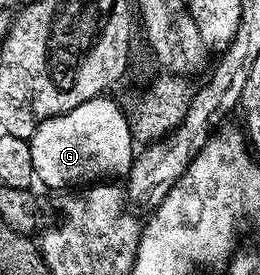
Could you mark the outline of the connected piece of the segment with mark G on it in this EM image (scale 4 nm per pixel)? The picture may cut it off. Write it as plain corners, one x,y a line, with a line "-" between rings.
106,94
97,96
88,102
84,102
80,106
76,106
72,110
68,110
64,114
53,116
50,120
46,120
38,126
34,131
34,135
30,137
29,142
30,149
32,150
32,166
36,166
36,180
39,185
43,184
46,188
70,188
66,190
74,190
77,189
74,188
77,184
82,184
81,186
90,186
95,182
110,182
115,178
118,178
114,176
120,176
120,178
126,178
128,176
130,167
132,166
136,155
136,141
134,136
130,133
130,121
124,108
121,108
116,101
109,100
110,98
111,97

